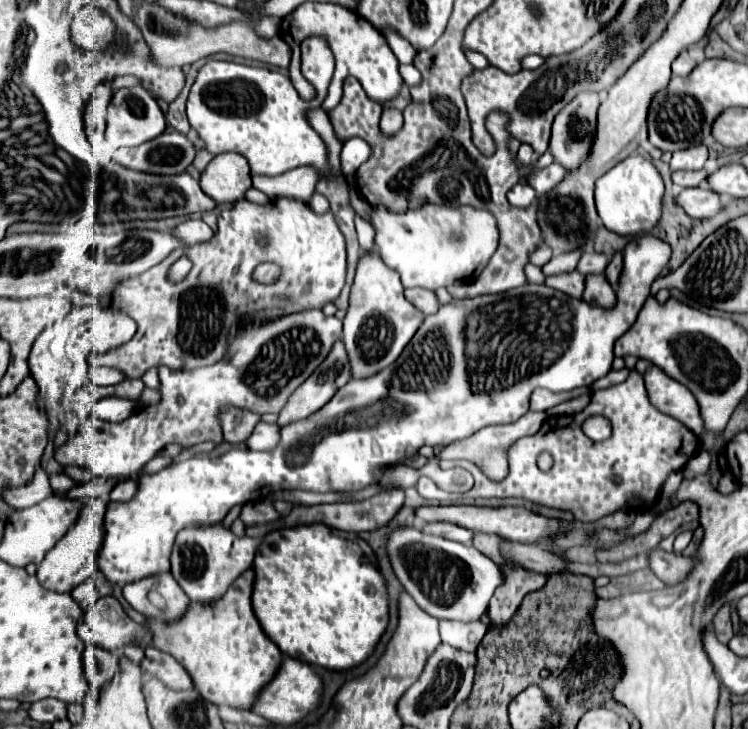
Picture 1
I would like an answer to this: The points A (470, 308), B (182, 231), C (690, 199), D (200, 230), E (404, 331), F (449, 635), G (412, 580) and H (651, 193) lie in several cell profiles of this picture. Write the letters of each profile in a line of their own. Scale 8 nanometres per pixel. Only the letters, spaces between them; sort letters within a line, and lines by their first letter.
A
B D
C
E
F
G
H

